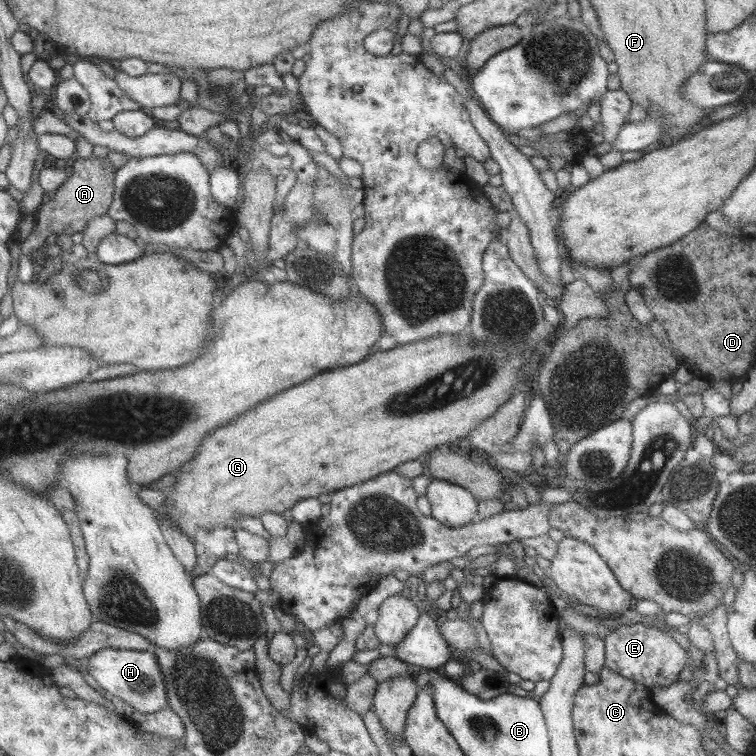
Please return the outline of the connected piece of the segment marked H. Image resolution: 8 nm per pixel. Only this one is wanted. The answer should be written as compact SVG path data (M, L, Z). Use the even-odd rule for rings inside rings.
M101 648L83 660L87 674L106 691L108 697L116 697L139 713L153 713L168 707L163 677L152 650L123 650Z

